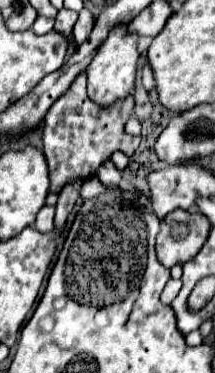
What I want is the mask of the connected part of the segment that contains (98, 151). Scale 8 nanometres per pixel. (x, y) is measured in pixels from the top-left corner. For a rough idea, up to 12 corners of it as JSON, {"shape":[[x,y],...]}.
{"shape":[[86,75],[44,117],[50,191],[90,179],[140,137],[124,131],[134,97],[100,107]]}

